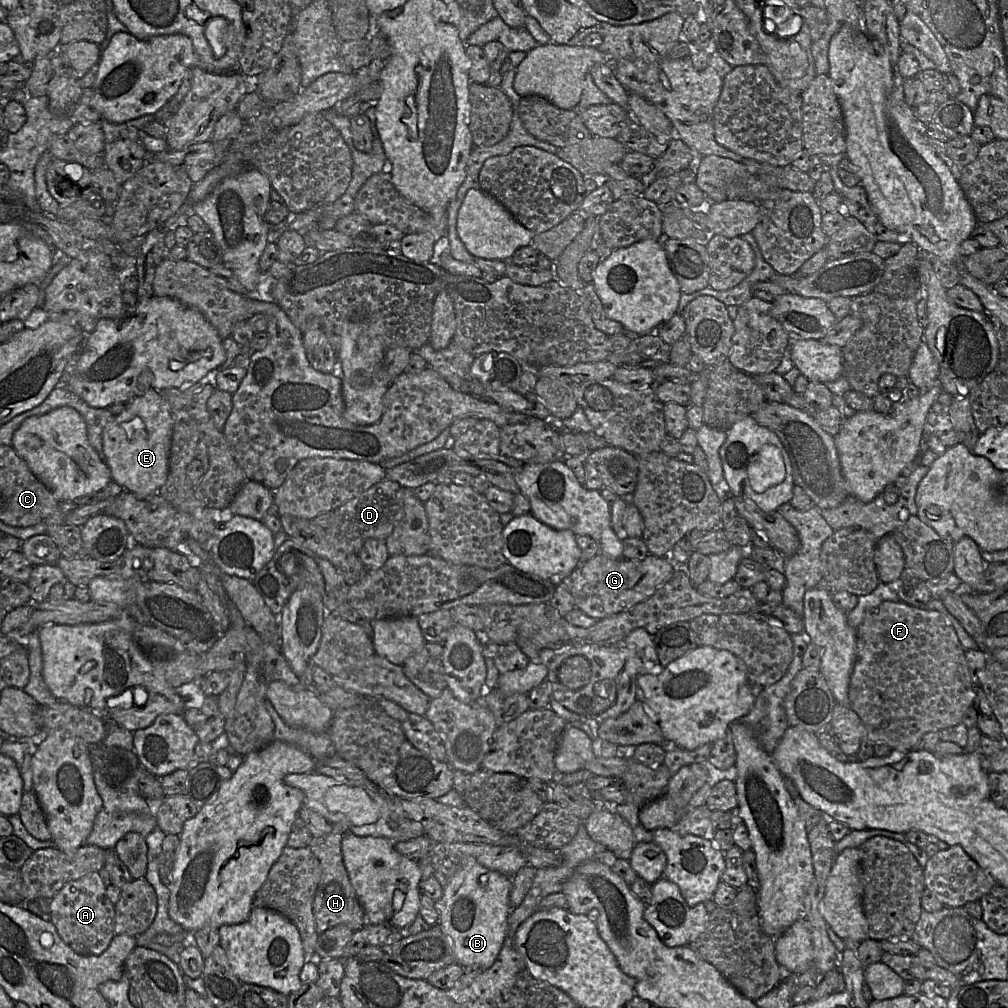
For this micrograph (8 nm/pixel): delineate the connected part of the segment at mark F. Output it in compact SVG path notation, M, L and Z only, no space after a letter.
M884 601L866 612L856 628L857 658L850 677L850 708L865 726L867 739L908 752L928 732L962 723L963 716L976 698L976 681L970 671L965 649L945 615L917 608L903 601Z

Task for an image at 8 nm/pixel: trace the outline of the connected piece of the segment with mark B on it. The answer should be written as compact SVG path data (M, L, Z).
M465 858L458 870L443 888L442 896L435 902L441 931L451 942L455 963L464 970L485 970L490 968L503 944L511 913L510 891L512 878L479 864L475 858Z

